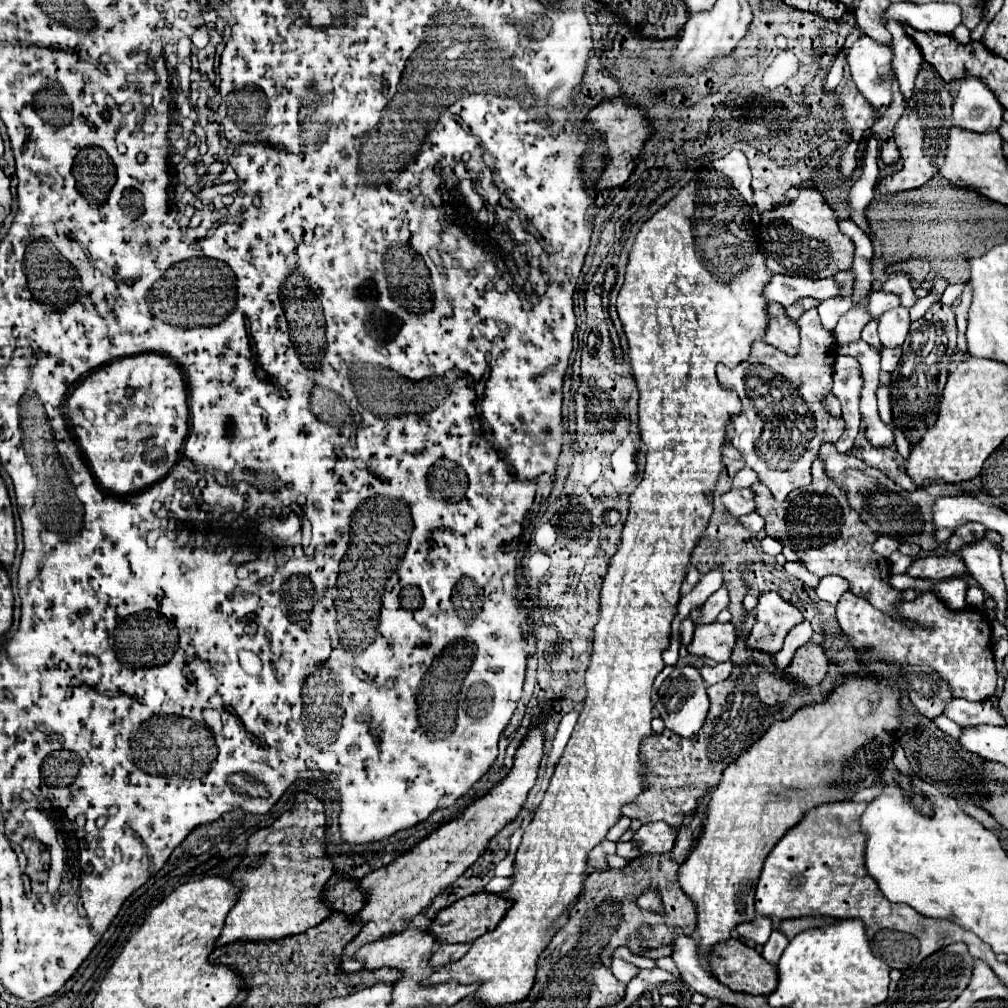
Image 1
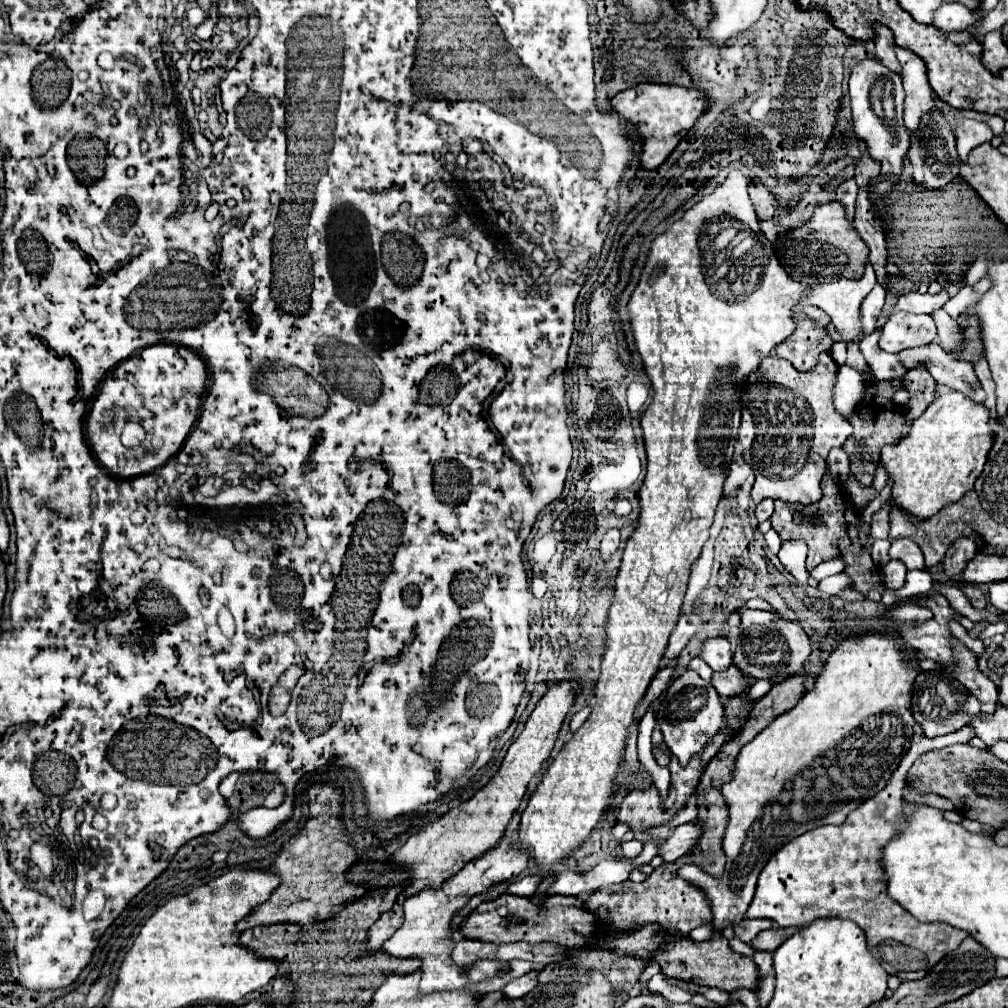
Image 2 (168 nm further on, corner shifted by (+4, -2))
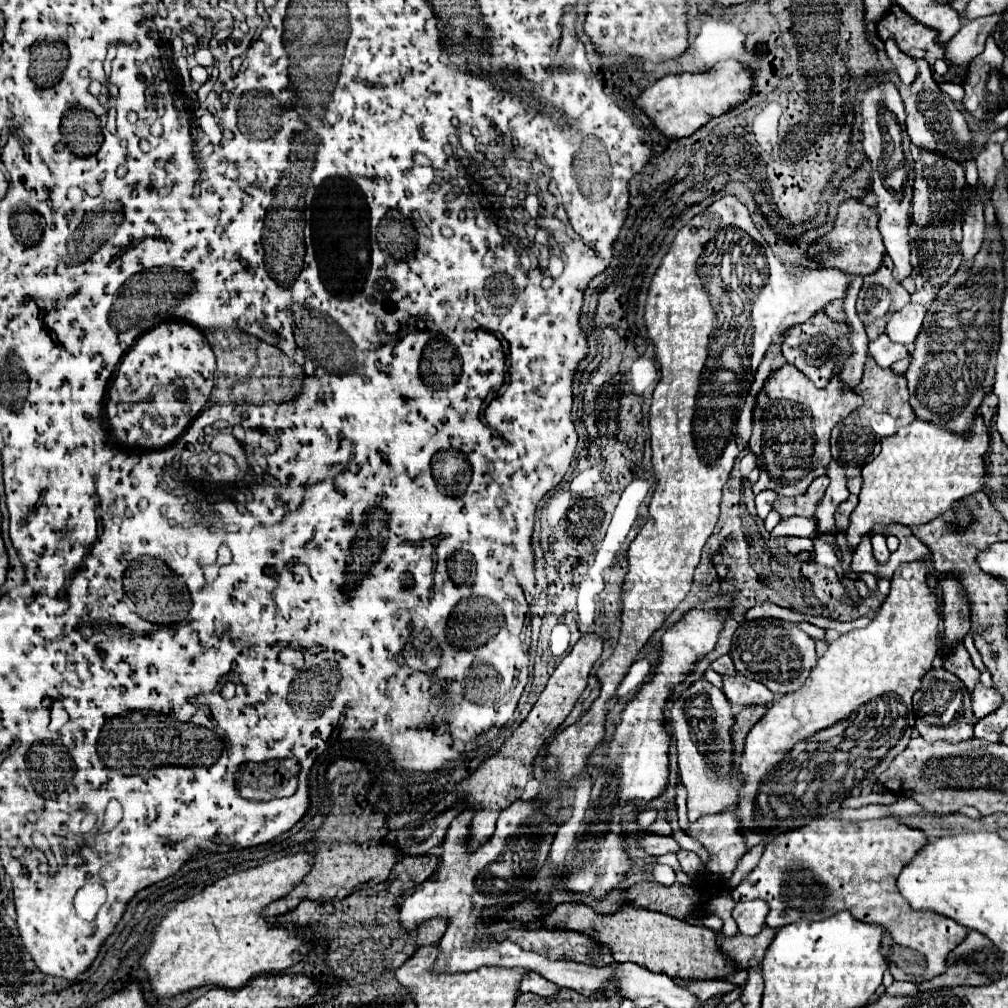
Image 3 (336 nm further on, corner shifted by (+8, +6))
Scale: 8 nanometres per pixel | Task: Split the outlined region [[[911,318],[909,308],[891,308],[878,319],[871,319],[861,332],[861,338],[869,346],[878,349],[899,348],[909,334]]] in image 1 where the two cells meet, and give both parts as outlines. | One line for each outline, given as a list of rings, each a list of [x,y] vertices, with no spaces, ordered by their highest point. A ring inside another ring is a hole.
[[[898,306],[882,314],[878,320],[878,336],[883,348],[899,348],[909,334],[911,318],[909,308]]]
[[[871,319],[867,322],[862,329],[861,338],[864,342],[867,342],[869,346],[883,349],[882,343],[880,343],[878,336],[878,325],[877,319]]]

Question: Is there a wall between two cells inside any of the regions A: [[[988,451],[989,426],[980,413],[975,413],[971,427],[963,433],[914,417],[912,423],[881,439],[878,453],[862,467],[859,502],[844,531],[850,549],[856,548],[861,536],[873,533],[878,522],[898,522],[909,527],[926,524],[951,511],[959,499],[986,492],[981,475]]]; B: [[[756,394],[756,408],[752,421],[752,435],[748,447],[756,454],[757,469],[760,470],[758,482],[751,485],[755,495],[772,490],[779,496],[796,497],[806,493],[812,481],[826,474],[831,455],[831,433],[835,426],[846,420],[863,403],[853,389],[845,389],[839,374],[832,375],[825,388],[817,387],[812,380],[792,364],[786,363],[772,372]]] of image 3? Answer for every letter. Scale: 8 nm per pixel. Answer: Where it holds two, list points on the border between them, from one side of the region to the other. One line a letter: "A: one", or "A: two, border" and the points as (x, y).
A: one
B: one

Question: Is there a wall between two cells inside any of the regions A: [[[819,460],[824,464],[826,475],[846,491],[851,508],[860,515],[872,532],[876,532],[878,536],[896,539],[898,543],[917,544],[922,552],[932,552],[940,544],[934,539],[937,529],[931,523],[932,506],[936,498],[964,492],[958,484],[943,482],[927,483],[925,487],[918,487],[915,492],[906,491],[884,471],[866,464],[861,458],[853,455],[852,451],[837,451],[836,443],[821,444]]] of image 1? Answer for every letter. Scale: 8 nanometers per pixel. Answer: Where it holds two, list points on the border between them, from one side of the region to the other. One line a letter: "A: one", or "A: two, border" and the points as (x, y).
A: one

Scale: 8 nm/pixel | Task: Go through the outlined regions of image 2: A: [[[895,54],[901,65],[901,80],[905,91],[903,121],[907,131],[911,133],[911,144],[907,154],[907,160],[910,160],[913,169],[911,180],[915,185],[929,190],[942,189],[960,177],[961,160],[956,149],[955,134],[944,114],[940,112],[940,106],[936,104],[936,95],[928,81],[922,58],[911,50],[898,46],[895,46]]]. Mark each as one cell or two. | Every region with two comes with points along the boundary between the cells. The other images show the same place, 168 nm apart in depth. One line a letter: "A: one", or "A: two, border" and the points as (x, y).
A: two, border (938, 110), (925, 114), (921, 118), (917, 129), (911, 133)

